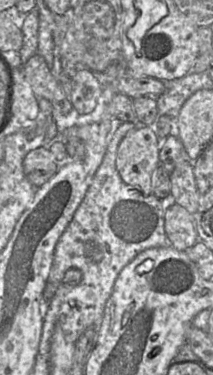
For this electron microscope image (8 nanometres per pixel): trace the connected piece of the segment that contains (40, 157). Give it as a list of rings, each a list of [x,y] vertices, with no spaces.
[[[44,146],[29,151],[23,161],[26,178],[35,187],[45,184],[57,171],[57,161]]]

